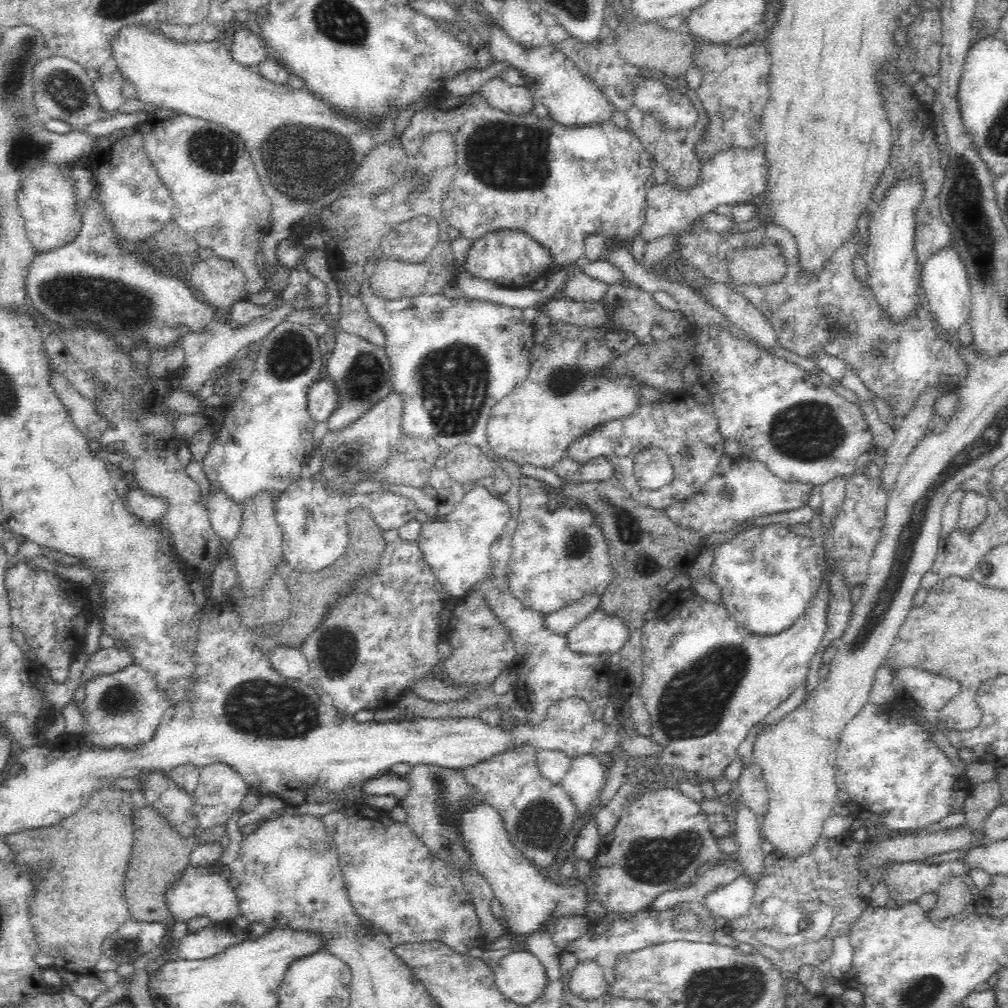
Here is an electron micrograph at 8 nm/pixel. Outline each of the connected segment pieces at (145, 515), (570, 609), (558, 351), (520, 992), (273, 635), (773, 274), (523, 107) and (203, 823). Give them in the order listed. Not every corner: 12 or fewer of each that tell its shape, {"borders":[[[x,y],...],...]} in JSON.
{"borders":[[[140,488],[125,506],[140,519],[161,520],[170,510],[166,495]],[[598,591],[547,614],[546,627],[568,632],[600,607]],[[553,318],[493,407],[498,459],[550,469],[631,418],[650,386],[610,370],[606,326]],[[530,951],[493,968],[506,998],[528,1007],[548,986],[548,971]],[[372,509],[345,514],[344,552],[293,568],[289,609],[250,627],[264,652],[302,645],[362,582],[380,576],[387,543]],[[770,238],[728,247],[730,284],[779,285],[784,249]],[[499,78],[479,89],[496,107],[533,114],[534,93],[526,85],[508,86]],[[229,763],[201,767],[191,792],[200,828],[228,821],[250,786]]]}

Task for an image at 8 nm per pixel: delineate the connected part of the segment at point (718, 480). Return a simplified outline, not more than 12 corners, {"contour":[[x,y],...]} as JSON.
{"contour":[[724,453],[714,476],[671,502],[703,537],[806,506],[812,481]]}

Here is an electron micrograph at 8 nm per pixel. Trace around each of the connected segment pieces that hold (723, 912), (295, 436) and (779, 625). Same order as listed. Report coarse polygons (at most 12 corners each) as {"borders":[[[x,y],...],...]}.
{"borders":[[[742,873],[705,898],[714,916],[729,920],[748,912],[754,883]],[[281,320],[203,470],[241,502],[282,492],[314,447],[310,324]],[[752,526],[708,572],[738,625],[792,626],[821,577],[821,545]]]}

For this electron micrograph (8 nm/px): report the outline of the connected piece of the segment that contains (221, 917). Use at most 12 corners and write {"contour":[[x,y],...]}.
{"contour":[[188,866],[169,894],[170,912],[186,922],[241,915],[225,874]]}

